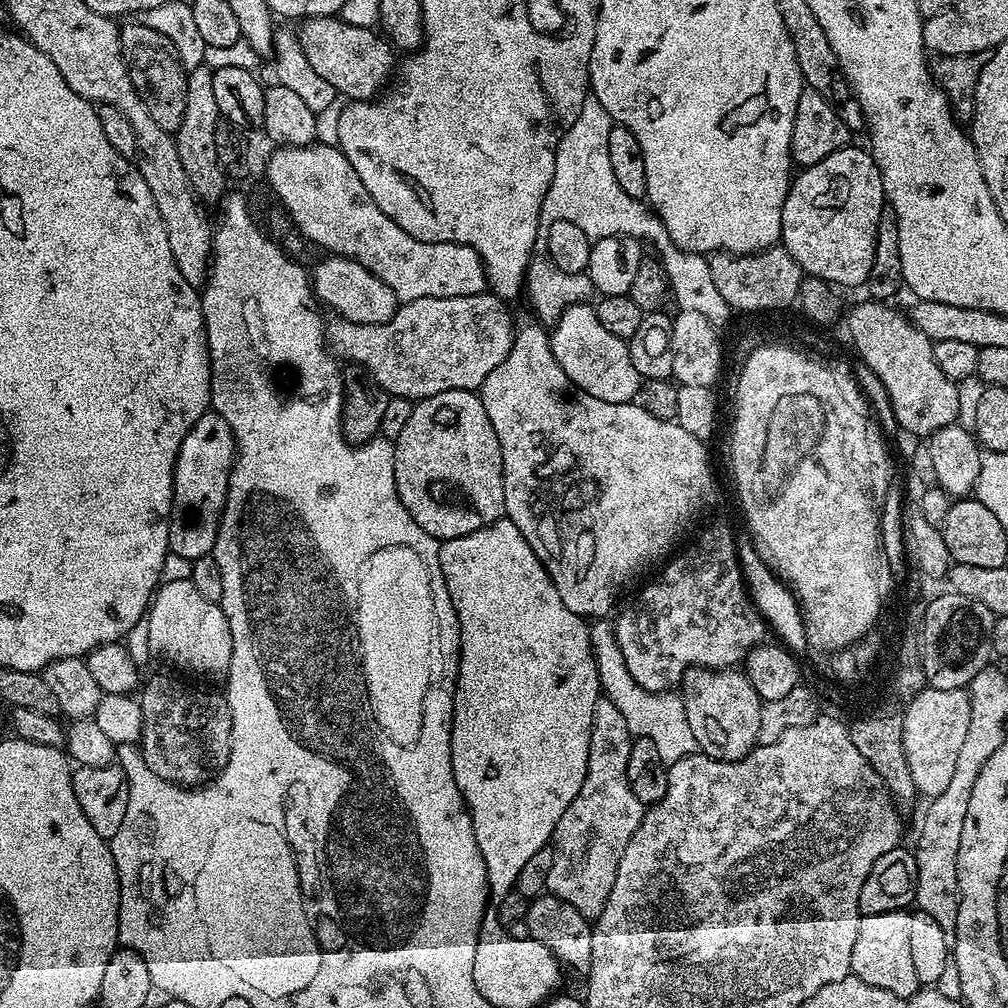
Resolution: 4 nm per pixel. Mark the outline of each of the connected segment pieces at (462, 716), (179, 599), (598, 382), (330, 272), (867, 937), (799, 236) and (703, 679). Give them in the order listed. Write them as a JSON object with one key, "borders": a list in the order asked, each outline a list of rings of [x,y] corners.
{"borders":[[[[501,518],[495,520],[490,526],[482,526],[482,530],[474,530],[465,536],[443,541],[440,544],[440,569],[442,578],[446,578],[446,590],[450,590],[452,605],[458,614],[460,623],[460,669],[456,675],[456,697],[452,711],[452,737],[450,738],[450,758],[454,770],[454,782],[472,816],[474,838],[478,850],[482,854],[482,862],[486,866],[488,887],[493,893],[503,894],[515,889],[516,879],[521,873],[522,866],[553,839],[558,826],[558,818],[562,818],[562,814],[566,814],[566,806],[570,806],[570,802],[574,802],[578,790],[582,790],[590,754],[594,706],[602,698],[600,675],[596,669],[596,659],[592,653],[592,639],[588,637],[589,625],[586,623],[585,617],[566,610],[566,602],[562,602],[562,598],[558,598],[558,590],[554,586],[550,574],[534,554],[530,542],[526,542],[526,538],[522,538],[522,530],[518,530],[518,526],[514,526],[512,520]]],[[[191,579],[182,581],[163,581],[156,589],[146,613],[149,624],[149,650],[157,660],[165,660],[177,673],[189,672],[192,676],[220,676],[223,677],[230,666],[232,657],[232,635],[230,626],[226,622],[226,614],[219,604],[206,602],[198,590],[194,590]]],[[[591,303],[569,304],[551,329],[550,339],[554,358],[558,358],[558,366],[568,375],[569,384],[594,398],[602,398],[602,402],[630,404],[635,401],[642,378],[634,370],[634,362],[630,362],[627,343],[598,322]]],[[[329,255],[316,269],[311,269],[310,283],[317,301],[321,300],[328,308],[333,308],[335,315],[341,320],[358,322],[359,324],[381,324],[394,318],[398,301],[394,290],[386,286],[386,282],[376,280],[370,270],[366,270],[358,262],[347,260],[345,256]]],[[[907,911],[887,912],[886,914],[870,914],[861,916],[858,922],[858,939],[854,942],[854,954],[850,954],[851,975],[870,986],[878,986],[878,990],[890,990],[890,994],[898,994],[898,998],[908,998],[921,991],[918,973],[914,970],[914,954],[910,950],[910,915]]],[[[855,146],[840,148],[834,154],[830,154],[830,158],[822,158],[822,162],[818,162],[814,166],[803,169],[793,179],[788,186],[788,193],[786,194],[786,202],[782,206],[782,226],[780,227],[780,240],[783,248],[794,258],[794,262],[798,262],[801,272],[807,274],[809,277],[822,280],[829,286],[841,284],[844,288],[856,288],[867,285],[868,275],[870,274],[870,266],[874,263],[874,242],[878,234],[878,218],[882,214],[882,210],[886,206],[884,198],[884,183],[882,182],[882,174],[876,165],[876,159],[872,157],[871,151],[865,150]]],[[[689,668],[682,681],[682,699],[686,710],[686,722],[694,734],[697,749],[715,760],[740,760],[757,747],[762,722],[762,701],[747,675],[740,670],[717,670],[715,668]]]]}

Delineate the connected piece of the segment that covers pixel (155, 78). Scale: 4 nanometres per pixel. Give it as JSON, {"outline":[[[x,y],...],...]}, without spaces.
{"outline":[[[137,22],[128,23],[131,24],[120,28],[120,45],[130,82],[138,98],[142,98],[146,110],[150,110],[150,118],[154,118],[154,122],[158,122],[162,130],[175,134],[182,126],[182,118],[186,114],[188,72],[179,60],[178,50],[170,38],[149,26]]]}

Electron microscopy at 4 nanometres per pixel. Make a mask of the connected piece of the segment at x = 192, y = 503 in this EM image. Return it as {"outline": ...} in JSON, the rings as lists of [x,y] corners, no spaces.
{"outline":[[[207,411],[190,426],[186,438],[182,438],[182,446],[178,450],[178,458],[174,466],[174,482],[172,483],[172,517],[168,520],[168,550],[180,554],[185,562],[191,562],[209,555],[220,529],[220,515],[226,502],[228,479],[232,469],[232,459],[236,456],[236,440],[232,437],[232,428],[217,412]]]}

